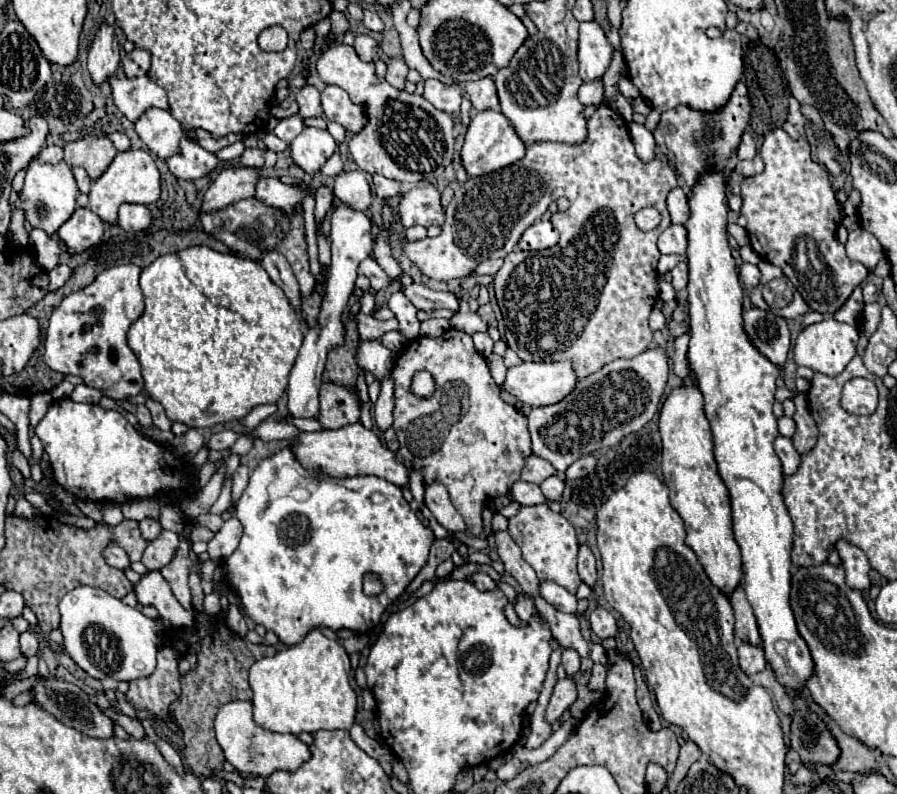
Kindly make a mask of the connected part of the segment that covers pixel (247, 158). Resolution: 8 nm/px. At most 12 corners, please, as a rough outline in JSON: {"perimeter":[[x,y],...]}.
{"perimeter":[[246,149],[240,163],[246,167],[264,167],[262,149]]}

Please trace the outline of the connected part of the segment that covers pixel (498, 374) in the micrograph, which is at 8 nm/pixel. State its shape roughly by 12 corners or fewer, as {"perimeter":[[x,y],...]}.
{"perimeter":[[492,353],[487,362],[494,381],[500,386],[507,372],[503,358]]}

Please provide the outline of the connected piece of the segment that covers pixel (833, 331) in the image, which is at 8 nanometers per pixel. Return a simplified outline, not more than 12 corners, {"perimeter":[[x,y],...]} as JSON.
{"perimeter":[[828,317],[804,327],[796,365],[836,377],[856,355],[858,329]]}

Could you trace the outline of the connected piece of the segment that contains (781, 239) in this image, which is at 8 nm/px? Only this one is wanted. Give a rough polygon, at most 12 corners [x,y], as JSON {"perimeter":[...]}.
{"perimeter":[[764,137],[742,183],[752,249],[834,315],[868,269],[806,139]]}

